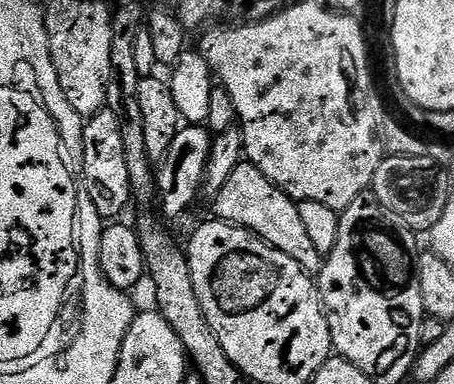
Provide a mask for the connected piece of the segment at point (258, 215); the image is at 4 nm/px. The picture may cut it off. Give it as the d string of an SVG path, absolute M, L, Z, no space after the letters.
M244 162L229 174L229 182L221 186L221 190L213 198L215 204L214 215L228 224L237 224L240 228L247 228L256 236L261 237L265 243L272 244L277 250L289 254L308 274L317 274L323 269L324 257L317 254L313 247L309 233L301 222L299 204L286 196L280 188L259 168L254 168L250 162Z

